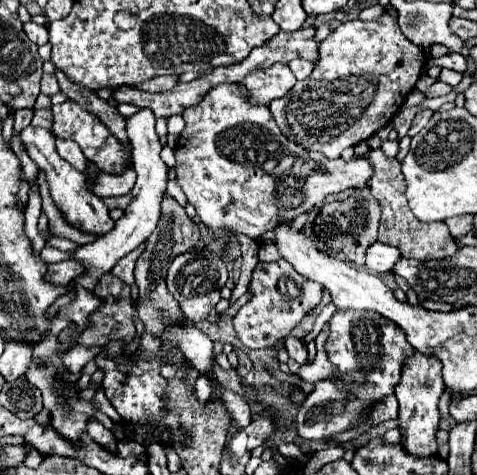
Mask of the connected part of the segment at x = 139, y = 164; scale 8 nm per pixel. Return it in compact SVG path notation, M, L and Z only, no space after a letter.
M139 108L139 112L129 116L127 118L127 134L129 134L129 140L131 140L131 146L133 146L133 170L137 172L137 182L135 182L135 186L131 190L133 200L125 208L125 214L115 222L113 232L109 232L105 236L99 236L95 242L79 246L77 250L69 252L69 256L73 260L81 262L81 266L85 270L71 284L79 284L85 290L95 290L101 276L111 272L111 268L123 256L127 256L131 250L135 250L139 244L143 244L147 240L149 232L153 232L153 228L157 226L159 204L161 204L161 196L163 196L165 186L167 186L167 166L159 156L161 142L159 142L159 136L155 132L155 116L153 116L153 112L149 108Z

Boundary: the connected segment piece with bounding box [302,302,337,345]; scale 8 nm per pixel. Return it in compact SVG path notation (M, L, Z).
M332 302L322 309L322 311L317 315L315 319L315 324L312 332L302 339L305 345L307 345L311 340L316 339L319 333L323 330L325 324L331 319L336 311L337 308Z

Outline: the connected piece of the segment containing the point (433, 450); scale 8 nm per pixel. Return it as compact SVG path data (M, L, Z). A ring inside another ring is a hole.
M415 352L413 360L405 364L401 382L395 386L395 396L399 400L399 416L397 416L397 428L401 430L401 446L405 452L417 458L431 458L437 456L437 430L439 430L439 398L445 390L445 384L441 380L441 366L437 360L429 360L429 356L421 356Z

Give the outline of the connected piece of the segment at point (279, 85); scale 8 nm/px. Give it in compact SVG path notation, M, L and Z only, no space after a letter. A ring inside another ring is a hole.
M273 64L271 68L265 68L263 72L255 72L253 76L247 76L241 84L247 86L251 94L253 104L269 104L275 98L285 96L297 78L293 76L291 68L287 64Z

